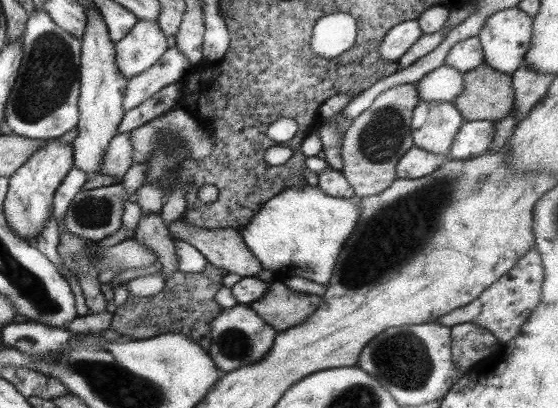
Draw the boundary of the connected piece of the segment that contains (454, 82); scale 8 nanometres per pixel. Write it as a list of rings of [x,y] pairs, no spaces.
[[[442,64],[417,82],[419,101],[452,102],[462,86],[462,73]]]

